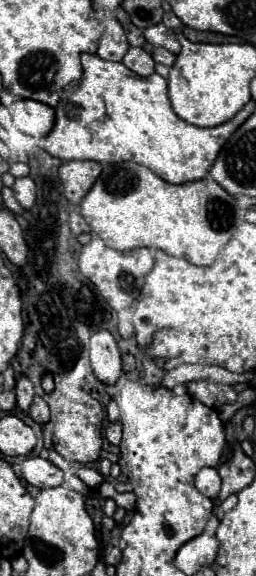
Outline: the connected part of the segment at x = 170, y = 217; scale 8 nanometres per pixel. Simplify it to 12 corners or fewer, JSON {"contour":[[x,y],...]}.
{"contour":[[106,165],[76,211],[112,249],[212,265],[238,229],[212,179]]}

